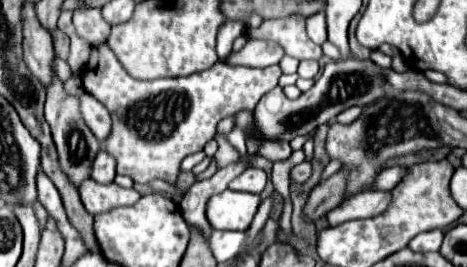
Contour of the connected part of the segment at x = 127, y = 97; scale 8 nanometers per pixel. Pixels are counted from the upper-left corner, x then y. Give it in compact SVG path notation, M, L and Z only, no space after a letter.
M99 45L91 49L89 63L83 71L83 85L113 117L113 129L103 147L115 157L117 173L131 177L135 183L163 179L175 185L181 161L201 151L215 137L217 123L241 109L253 109L277 85L279 77L281 69L277 65L251 69L217 63L189 77L137 81L123 71L109 45Z

